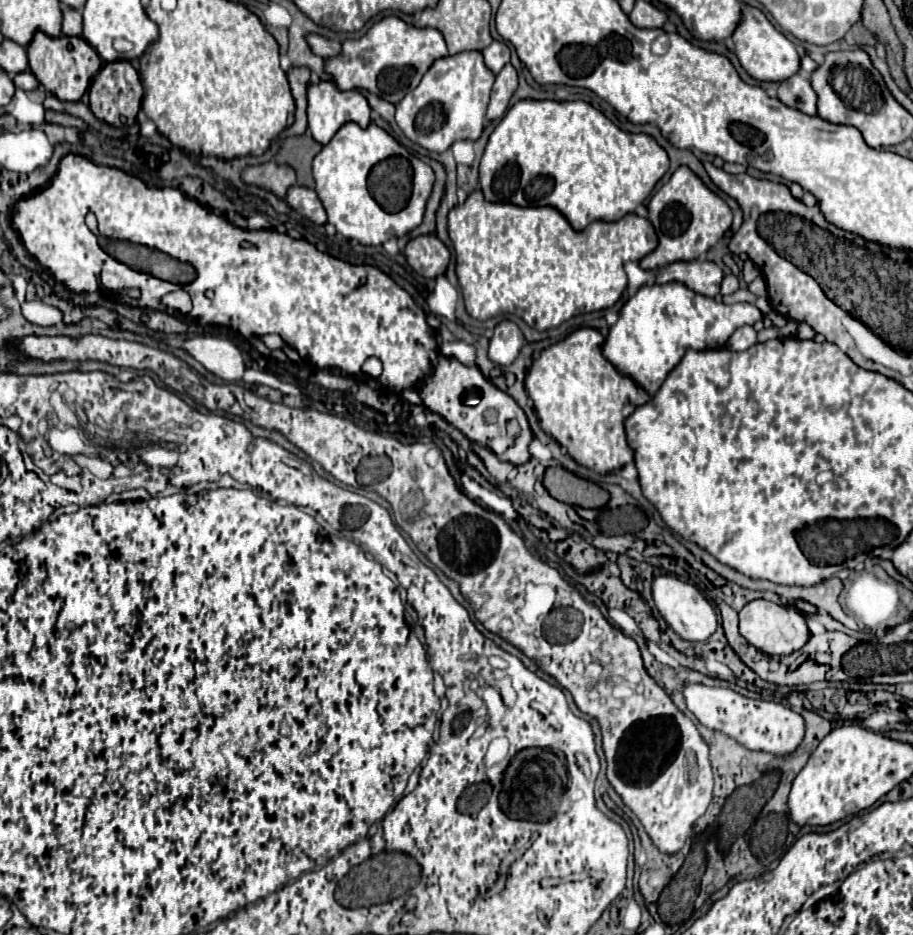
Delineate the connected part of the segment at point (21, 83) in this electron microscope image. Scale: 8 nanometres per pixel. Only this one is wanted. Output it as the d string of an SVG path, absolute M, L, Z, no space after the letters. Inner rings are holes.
M25 70L25 72L19 72L15 78L13 78L13 82L15 82L15 86L17 88L21 88L21 90L33 90L33 88L37 88L37 80L35 80L35 76L33 76L33 72L29 72L29 70Z

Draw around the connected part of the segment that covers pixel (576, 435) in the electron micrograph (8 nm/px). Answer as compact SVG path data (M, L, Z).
M579 328L571 332L567 338L563 338L557 344L551 344L545 348L537 360L533 360L531 368L527 370L525 376L525 388L527 394L533 400L539 426L545 434L553 436L561 446L567 448L567 452L583 466L607 474L615 468L623 468L627 462L633 460L633 452L627 444L625 438L625 428L623 422L625 418L637 408L643 406L649 398L647 392L641 390L631 378L619 374L601 354L603 346L603 334L597 332L595 328Z

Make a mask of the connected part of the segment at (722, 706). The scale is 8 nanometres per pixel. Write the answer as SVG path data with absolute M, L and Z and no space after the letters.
M685 684L687 708L707 728L719 730L749 750L765 750L771 754L791 754L805 734L805 722L791 708L771 702L745 698L730 688L708 687L701 684Z

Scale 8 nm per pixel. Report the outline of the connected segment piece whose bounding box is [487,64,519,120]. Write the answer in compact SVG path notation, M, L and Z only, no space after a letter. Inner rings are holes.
M513 64L503 66L503 70L497 74L497 80L493 84L491 102L487 108L487 120L497 120L507 112L509 100L515 94L517 86L519 86L519 74L513 68Z

